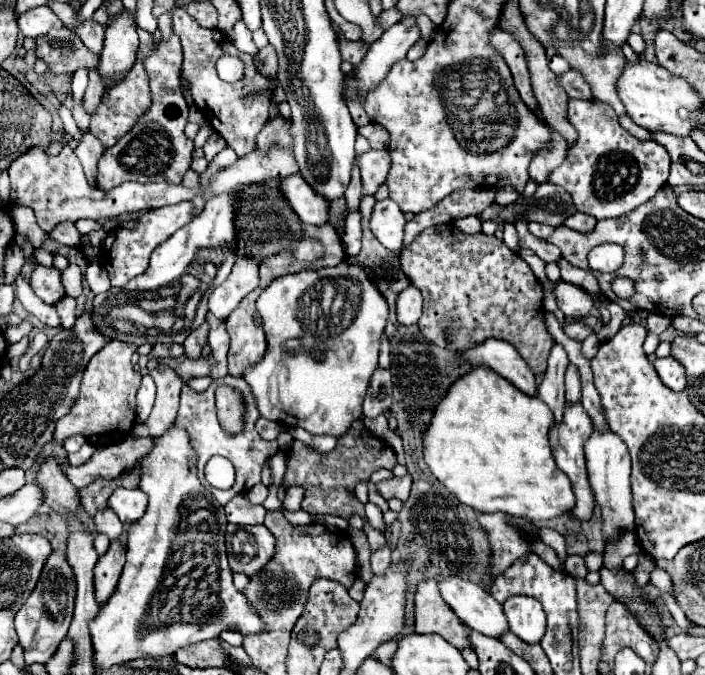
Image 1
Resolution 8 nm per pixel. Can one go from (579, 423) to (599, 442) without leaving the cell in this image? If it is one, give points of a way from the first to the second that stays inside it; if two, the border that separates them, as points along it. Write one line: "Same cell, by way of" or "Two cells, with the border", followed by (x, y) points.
Two cells, with the border (595, 428), (592, 431), (590, 438), (585, 442), (584, 451), (589, 484), (592, 488), (592, 493), (596, 505)

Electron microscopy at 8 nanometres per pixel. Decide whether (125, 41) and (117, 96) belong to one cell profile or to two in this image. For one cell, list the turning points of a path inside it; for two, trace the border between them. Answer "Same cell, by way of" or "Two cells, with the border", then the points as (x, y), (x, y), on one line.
Two cells, with the border (107, 88), (112, 88), (117, 82), (123, 81), (124, 77), (133, 69), (140, 44), (137, 33), (138, 28)

